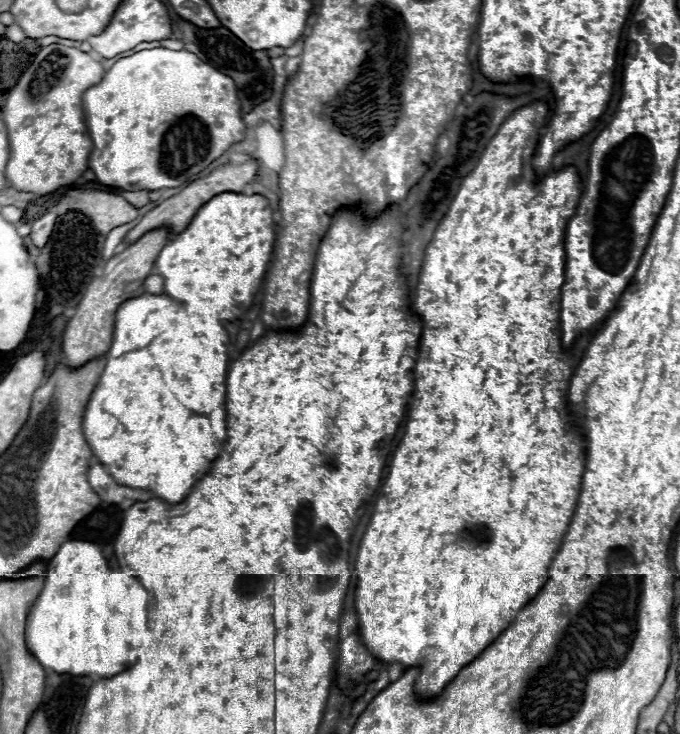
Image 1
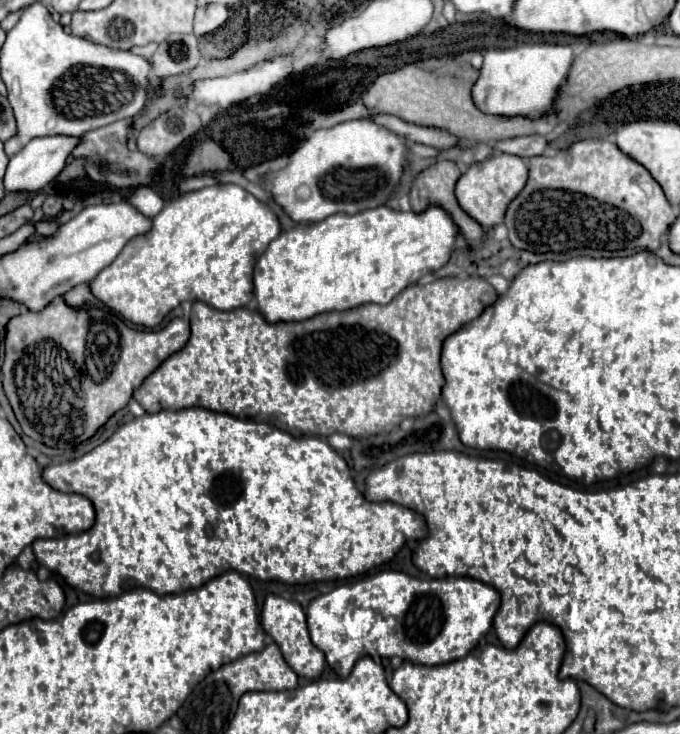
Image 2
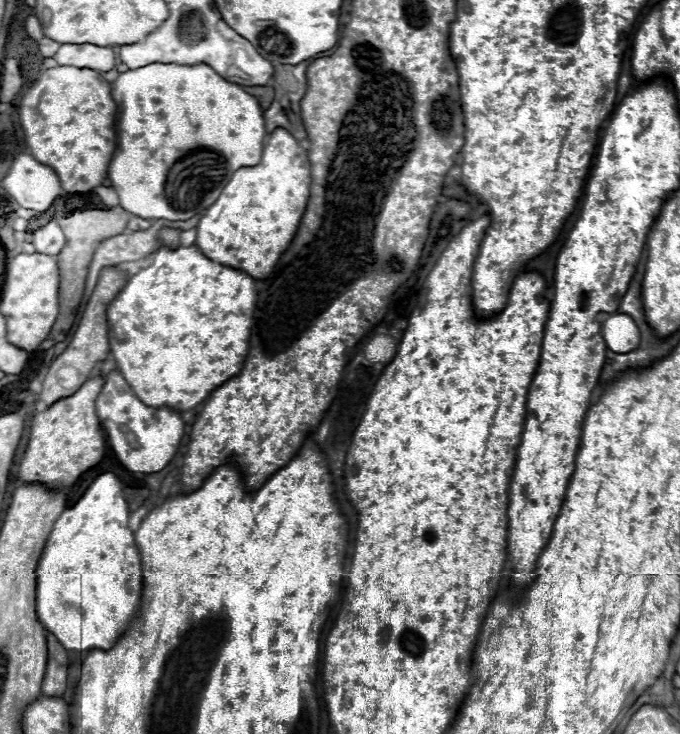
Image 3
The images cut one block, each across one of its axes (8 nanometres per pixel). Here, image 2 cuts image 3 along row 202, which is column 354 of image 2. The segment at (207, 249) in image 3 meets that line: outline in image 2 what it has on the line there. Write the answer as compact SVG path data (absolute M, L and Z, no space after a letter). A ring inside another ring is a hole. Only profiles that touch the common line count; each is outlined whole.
M430 204L420 214L378 206L356 214L338 212L322 222L298 224L272 240L268 252L264 252L254 266L254 296L260 306L258 310L268 322L294 322L330 310L350 310L366 302L388 304L400 290L416 284L424 274L446 266L458 234L460 230L452 216L436 204Z

